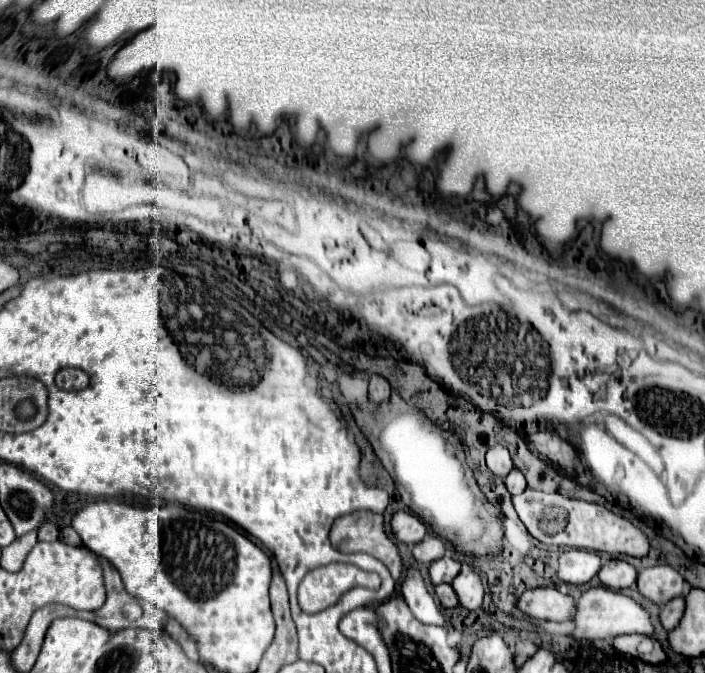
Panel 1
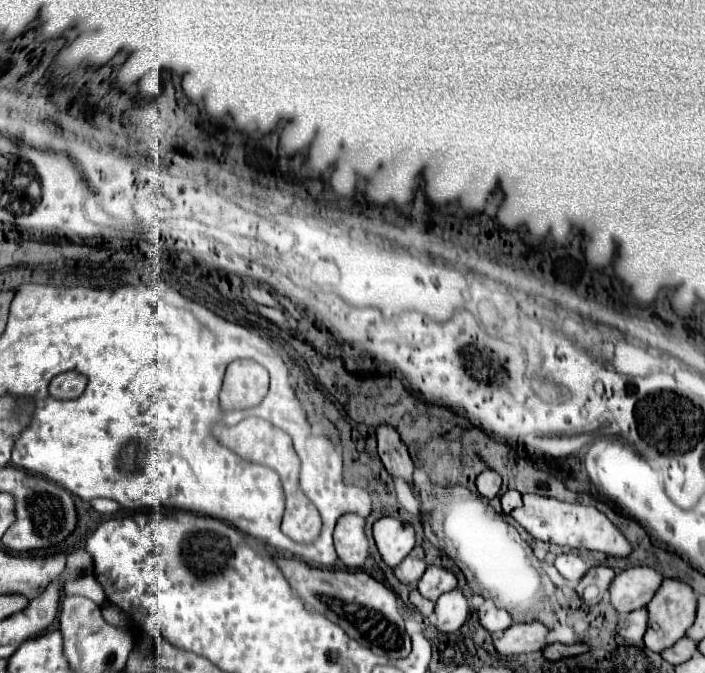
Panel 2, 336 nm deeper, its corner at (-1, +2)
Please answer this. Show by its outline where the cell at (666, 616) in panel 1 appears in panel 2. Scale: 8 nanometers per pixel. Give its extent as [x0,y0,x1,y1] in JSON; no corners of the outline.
[615,608,647,644]

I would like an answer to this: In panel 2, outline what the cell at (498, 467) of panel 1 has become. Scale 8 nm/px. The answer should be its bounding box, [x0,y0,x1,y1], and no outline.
[475,470,501,500]

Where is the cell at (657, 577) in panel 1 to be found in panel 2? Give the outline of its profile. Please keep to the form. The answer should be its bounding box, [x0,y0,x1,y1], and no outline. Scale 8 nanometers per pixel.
[609,568,663,614]

